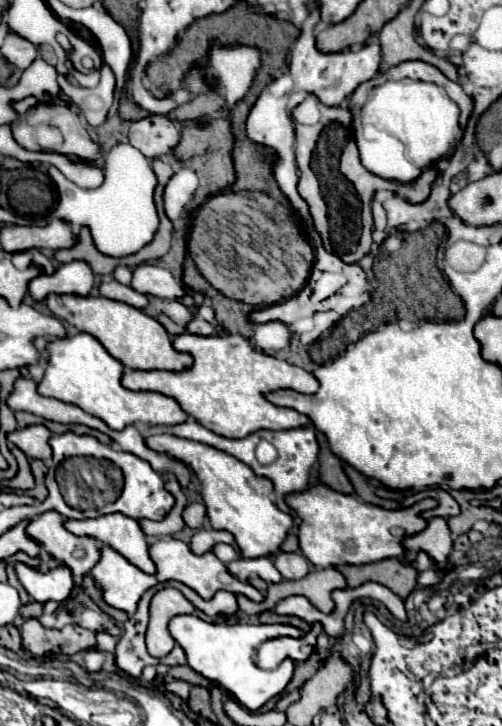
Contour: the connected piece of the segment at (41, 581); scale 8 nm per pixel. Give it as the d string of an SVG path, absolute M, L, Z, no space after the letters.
M18 563L16 565L16 573L18 573L20 583L28 591L28 595L34 601L42 603L42 605L46 601L62 603L70 595L72 587L74 587L72 571L66 565L54 567L48 573L42 573L42 571L32 569L32 567L24 565L24 563Z

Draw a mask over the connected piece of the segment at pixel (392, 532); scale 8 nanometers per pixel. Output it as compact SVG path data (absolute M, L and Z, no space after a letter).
M314 485L300 495L288 495L286 503L302 519L298 527L298 543L306 559L316 567L336 567L340 563L362 565L390 557L404 557L404 537L420 533L428 525L422 511L437 506L435 499L427 498L408 509L386 511L360 501L354 495L328 491L328 487L320 485Z

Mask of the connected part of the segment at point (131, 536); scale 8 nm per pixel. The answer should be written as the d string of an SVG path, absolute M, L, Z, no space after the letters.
M102 515L96 519L82 521L64 521L64 527L80 537L94 537L96 541L110 545L132 565L142 569L148 575L156 573L156 565L148 555L146 535L142 533L138 521L128 519L126 515Z

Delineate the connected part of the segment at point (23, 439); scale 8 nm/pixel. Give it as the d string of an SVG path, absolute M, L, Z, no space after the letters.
M30 425L30 427L8 433L8 441L12 441L16 447L20 447L26 453L26 457L42 459L42 461L52 457L48 439L50 439L50 431L44 425Z

